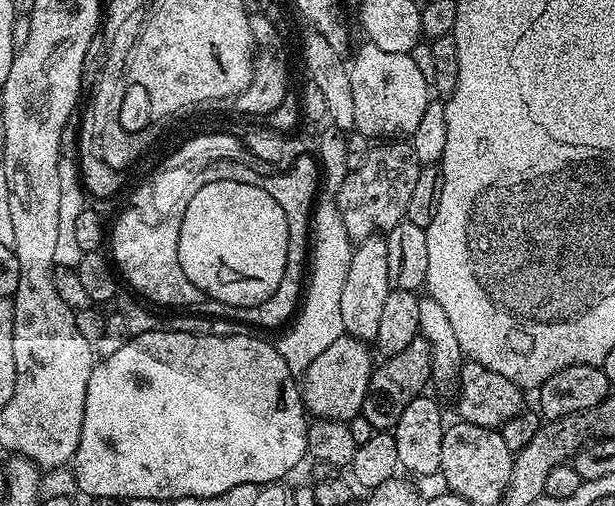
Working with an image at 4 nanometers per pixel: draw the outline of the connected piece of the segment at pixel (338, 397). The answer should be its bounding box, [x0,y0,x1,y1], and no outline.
[300,334,375,421]

